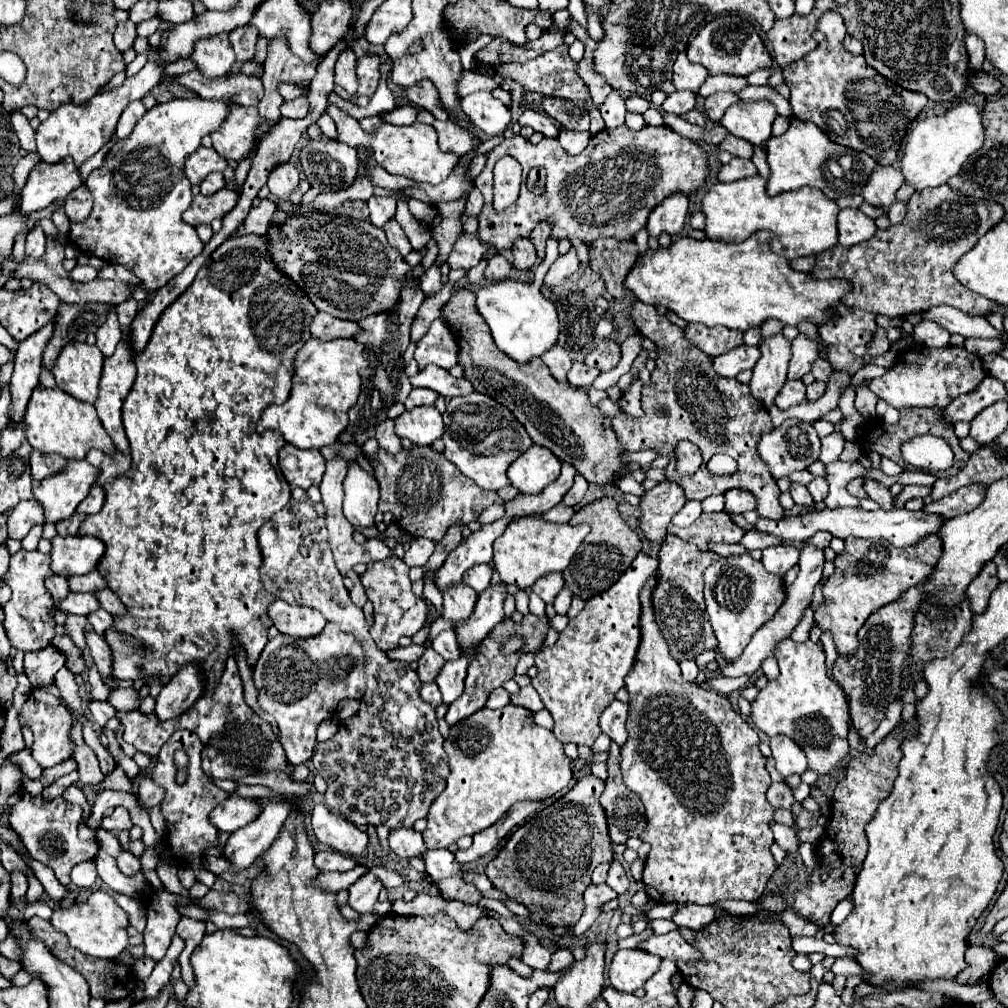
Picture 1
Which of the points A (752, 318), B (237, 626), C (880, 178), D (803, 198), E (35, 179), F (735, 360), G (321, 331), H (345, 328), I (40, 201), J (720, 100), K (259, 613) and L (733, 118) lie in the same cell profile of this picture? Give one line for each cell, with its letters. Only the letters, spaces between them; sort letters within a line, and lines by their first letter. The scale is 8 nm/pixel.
A
B K
C
D
E I
F
G H
J
L

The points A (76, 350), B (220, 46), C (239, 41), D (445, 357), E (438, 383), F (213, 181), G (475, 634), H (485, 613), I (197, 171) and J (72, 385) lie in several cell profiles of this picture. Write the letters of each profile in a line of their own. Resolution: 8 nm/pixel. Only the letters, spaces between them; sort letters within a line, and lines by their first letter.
A J
B
C
D
E
F
G H
I

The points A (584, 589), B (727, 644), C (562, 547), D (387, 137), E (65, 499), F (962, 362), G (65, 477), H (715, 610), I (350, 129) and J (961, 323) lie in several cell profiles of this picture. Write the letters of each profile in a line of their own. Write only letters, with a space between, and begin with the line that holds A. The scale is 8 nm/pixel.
A
B H
C
D I
E G
F
J

